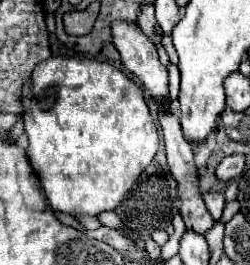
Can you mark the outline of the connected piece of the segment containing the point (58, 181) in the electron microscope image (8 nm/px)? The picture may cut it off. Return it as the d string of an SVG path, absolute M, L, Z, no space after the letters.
M52 55L34 67L30 81L26 81L26 89L22 89L22 105L24 131L28 135L26 153L54 211L70 215L98 215L102 211L112 211L158 151L158 131L142 89L108 61Z

